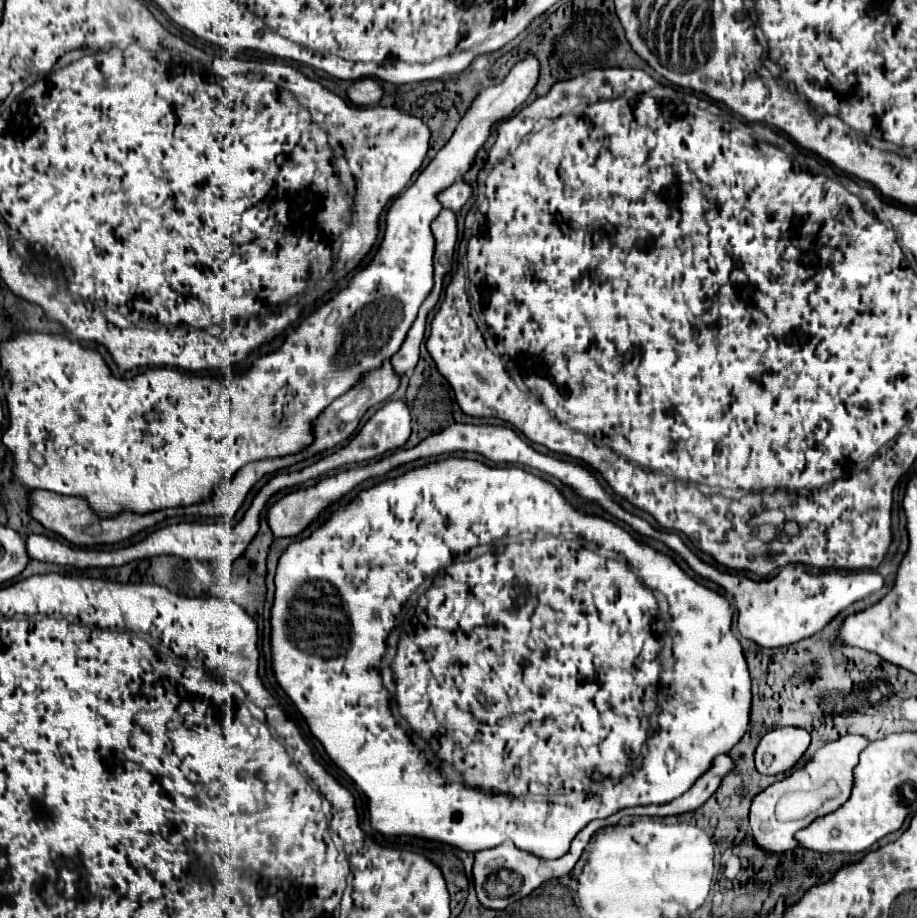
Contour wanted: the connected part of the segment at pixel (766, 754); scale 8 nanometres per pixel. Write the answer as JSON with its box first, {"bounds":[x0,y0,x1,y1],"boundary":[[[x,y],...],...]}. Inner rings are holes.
{"bounds":[755,727,811,775],"boundary":[[[779,727],[769,731],[755,749],[755,767],[759,773],[777,775],[791,769],[809,747],[811,735],[799,727]]]}

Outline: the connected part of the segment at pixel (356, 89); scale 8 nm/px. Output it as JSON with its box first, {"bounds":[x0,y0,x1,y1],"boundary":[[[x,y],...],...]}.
{"bounds":[347,79,383,105],"boundary":[[[359,79],[355,83],[351,83],[351,87],[347,89],[347,97],[355,103],[355,105],[375,105],[383,95],[381,85],[375,79]]]}

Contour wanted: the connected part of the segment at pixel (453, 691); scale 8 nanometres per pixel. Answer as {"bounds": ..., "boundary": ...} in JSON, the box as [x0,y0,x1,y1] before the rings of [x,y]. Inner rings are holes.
{"bounds":[271,457,751,859],"boundary":[[[451,457],[451,459],[445,459],[445,461],[431,463],[431,465],[427,465],[427,467],[413,469],[413,471],[409,471],[409,473],[397,477],[397,479],[383,481],[383,483],[375,485],[373,489],[365,489],[365,491],[361,491],[361,493],[359,493],[347,507],[337,509],[337,511],[327,519],[327,523],[321,525],[311,537],[307,537],[307,539],[303,539],[303,541],[297,541],[297,543],[291,543],[291,545],[285,549],[285,553],[281,555],[279,565],[277,565],[275,585],[277,585],[277,591],[275,591],[273,611],[271,611],[271,625],[273,625],[273,631],[271,631],[271,649],[273,649],[273,671],[275,671],[275,677],[277,677],[279,685],[281,685],[281,689],[291,697],[291,701],[295,703],[295,707],[301,711],[301,715],[303,715],[303,719],[307,721],[311,733],[321,741],[321,745],[325,747],[327,755],[329,755],[329,757],[331,757],[331,759],[333,759],[333,761],[335,761],[335,763],[337,763],[337,765],[339,765],[339,767],[341,767],[341,769],[343,769],[343,771],[345,771],[345,773],[347,773],[347,775],[361,787],[361,789],[363,789],[363,793],[365,793],[367,799],[369,799],[371,827],[377,829],[377,831],[383,833],[383,835],[415,835],[415,837],[427,837],[427,839],[445,841],[445,843],[449,843],[449,845],[455,845],[455,847],[459,847],[459,849],[463,849],[463,851],[473,851],[473,853],[483,851],[483,849],[493,849],[493,847],[497,847],[497,845],[501,845],[501,843],[505,843],[505,841],[511,841],[517,849],[529,851],[529,853],[533,853],[533,855],[537,855],[537,857],[543,857],[543,859],[563,857],[563,855],[569,851],[569,845],[571,845],[571,841],[575,839],[575,835],[577,835],[589,821],[599,819],[599,817],[609,817],[609,815],[617,813],[617,809],[623,809],[623,807],[635,807],[635,805],[663,805],[663,803],[669,803],[669,801],[681,797],[685,791],[691,789],[693,781],[697,781],[697,777],[699,777],[701,773],[705,773],[705,769],[711,767],[711,761],[713,761],[717,755],[721,755],[721,753],[729,753],[731,747],[733,747],[733,745],[745,735],[745,731],[749,729],[751,681],[749,681],[749,671],[747,671],[747,663],[745,663],[745,657],[743,657],[743,649],[741,649],[739,641],[735,639],[735,635],[731,633],[731,613],[733,613],[733,611],[731,611],[729,601],[727,601],[723,595],[719,595],[719,593],[715,593],[715,591],[711,591],[711,589],[699,585],[697,581],[693,581],[685,571],[679,569],[679,565],[677,565],[671,557],[667,557],[667,555],[663,555],[663,553],[659,553],[659,551],[655,551],[655,549],[651,549],[651,547],[647,547],[647,545],[643,545],[643,543],[637,543],[637,541],[635,541],[627,531],[623,531],[621,527],[617,527],[617,525],[613,525],[613,523],[609,523],[609,521],[605,521],[605,519],[589,517],[589,515],[585,515],[585,513],[575,511],[551,483],[543,481],[541,477],[537,477],[537,475],[533,475],[533,473],[523,471],[521,467],[511,467],[511,469],[509,469],[509,467],[489,467],[489,465],[483,465],[483,463],[479,463],[479,461]],[[479,545],[487,545],[487,547],[491,547],[491,549],[489,549],[485,555],[481,555],[481,557],[477,557],[477,559],[473,559],[473,561],[455,561],[457,555],[465,555],[467,551],[471,551],[473,547],[479,547]],[[581,549],[587,549],[587,551],[591,551],[591,553],[597,553],[599,559],[579,559],[579,551],[581,551]],[[651,589],[659,593],[665,593],[665,597],[667,597],[667,601],[669,601],[669,613],[673,613],[673,621],[669,621],[671,640],[661,640],[662,647],[660,651],[659,641],[657,641],[657,635],[655,635],[655,629],[657,629],[657,623],[659,623],[657,601],[655,601]],[[415,595],[417,595],[417,601],[415,601],[415,603],[411,601],[411,605],[407,605],[407,611],[411,611],[411,625],[415,625],[415,629],[409,631],[409,633],[403,633],[403,637],[401,637],[401,641],[399,641],[397,663],[393,663],[395,683],[397,683],[397,695],[403,695],[403,707],[401,707],[401,709],[403,709],[403,717],[409,721],[411,729],[413,729],[415,733],[419,733],[421,737],[425,737],[427,741],[431,741],[431,749],[435,751],[435,755],[437,755],[441,761],[449,761],[449,763],[463,775],[463,781],[451,781],[451,779],[447,779],[445,773],[441,771],[441,761],[439,761],[439,759],[429,761],[425,755],[421,755],[421,753],[423,753],[421,749],[415,749],[415,745],[413,745],[413,741],[411,741],[411,735],[409,735],[403,727],[399,727],[397,719],[395,719],[393,713],[391,713],[391,695],[389,695],[389,691],[385,689],[383,679],[381,679],[381,675],[379,675],[379,665],[381,665],[381,657],[383,657],[383,649],[385,649],[387,635],[399,625],[399,611],[401,611],[401,607],[403,607],[409,599],[413,599]],[[657,653],[658,659],[662,665],[660,676]],[[671,654],[673,655],[673,659],[675,659],[673,671],[670,668]],[[645,745],[647,745],[647,753],[641,757],[641,751],[643,751]],[[531,789],[541,789],[541,793],[537,793],[537,795],[547,795],[547,797],[555,797],[555,799],[553,799],[553,801],[549,801],[549,799],[547,799],[547,801],[533,801],[533,799],[529,799],[529,795],[535,795],[535,793],[531,793]]]}

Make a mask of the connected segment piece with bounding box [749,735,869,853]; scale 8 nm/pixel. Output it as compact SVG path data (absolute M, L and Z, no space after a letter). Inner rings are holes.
M845 735L833 743L825 743L803 767L791 771L783 781L777 781L757 793L749 811L749 829L753 843L767 853L785 853L797 847L793 839L799 829L805 829L809 821L819 815L831 813L841 807L853 787L853 769L859 753L867 747L867 739L861 735ZM791 793L803 793L803 801L781 801Z

